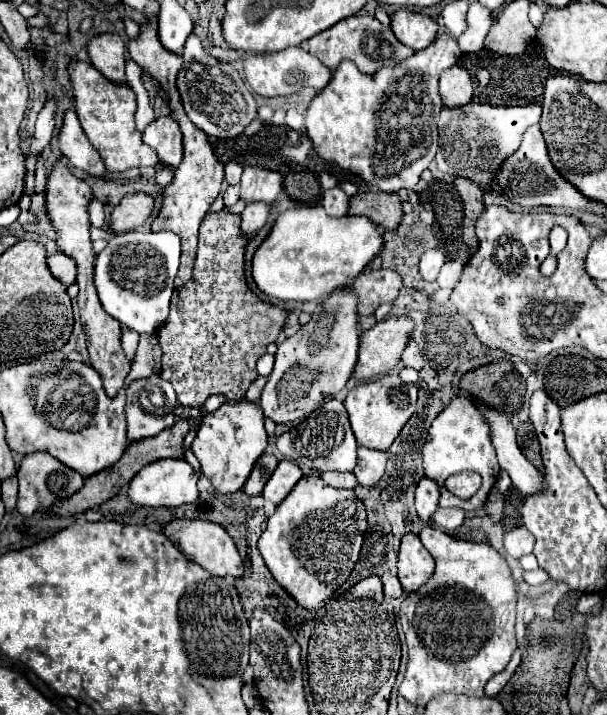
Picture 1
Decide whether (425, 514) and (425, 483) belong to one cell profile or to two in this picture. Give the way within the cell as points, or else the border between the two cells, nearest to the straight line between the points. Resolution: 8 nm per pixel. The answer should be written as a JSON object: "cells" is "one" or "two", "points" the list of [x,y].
{"cells":"one","points":[[421,494]]}

